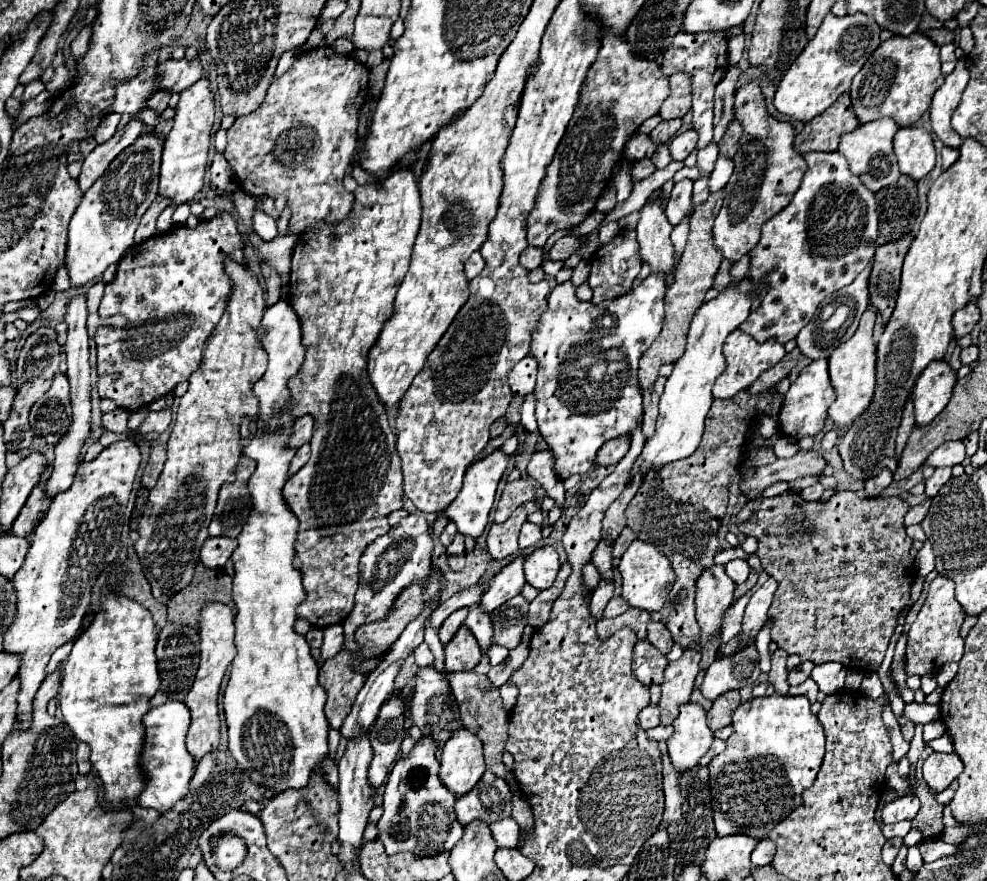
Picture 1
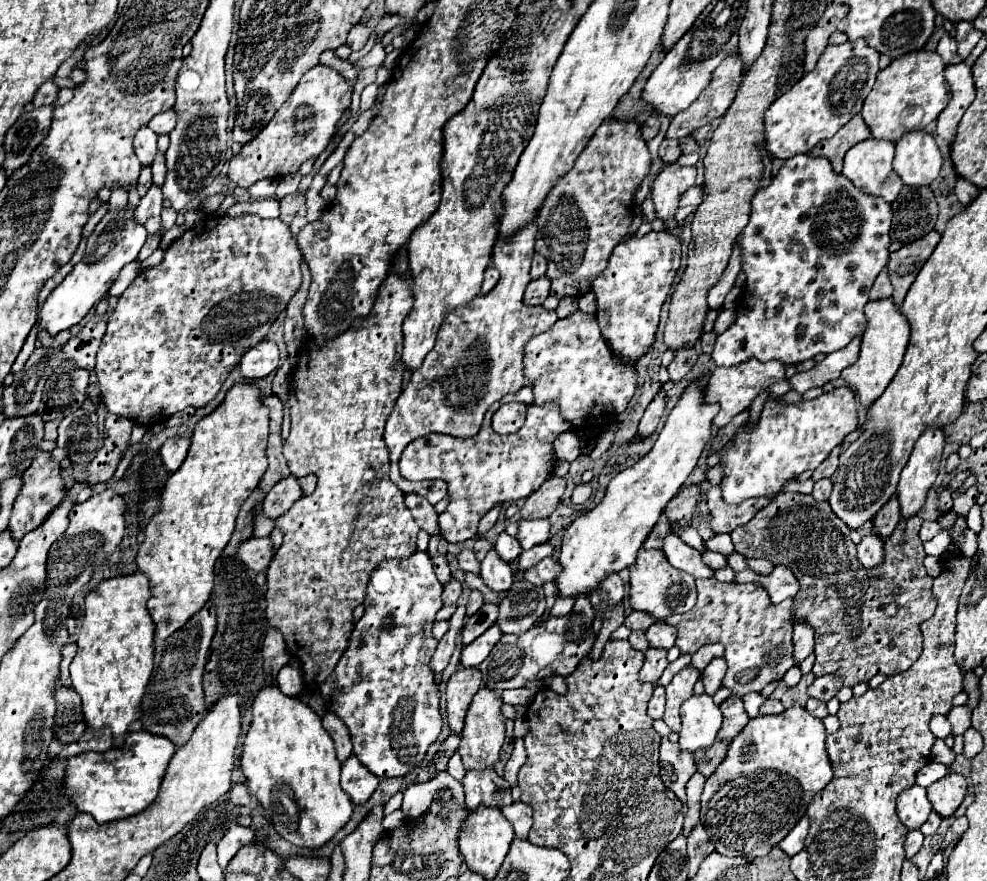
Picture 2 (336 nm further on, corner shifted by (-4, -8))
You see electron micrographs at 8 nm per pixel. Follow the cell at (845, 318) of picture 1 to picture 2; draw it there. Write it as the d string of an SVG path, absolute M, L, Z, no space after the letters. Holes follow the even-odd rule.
M851 339L851 343L847 347L825 355L825 359L815 363L813 369L803 371L803 373L795 373L789 379L791 389L797 393L805 393L811 387L823 387L827 381L837 379L845 367L849 367L857 361L859 345L861 345L861 339Z

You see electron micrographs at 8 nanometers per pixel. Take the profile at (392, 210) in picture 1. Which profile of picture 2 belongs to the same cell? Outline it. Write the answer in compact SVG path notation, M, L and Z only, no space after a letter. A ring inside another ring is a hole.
M389 271L379 287L379 295L371 313L355 319L351 327L317 345L307 337L297 365L289 375L287 403L291 417L291 433L283 441L283 455L293 475L317 475L317 487L311 495L297 499L287 511L275 519L275 527L283 531L283 545L267 569L267 619L285 637L287 649L301 661L305 687L317 689L337 665L353 631L351 613L365 599L365 587L371 571L385 559L409 557L417 551L415 541L419 525L405 505L405 493L389 479L389 455L383 443L385 419L395 407L403 385L401 325L413 307L411 273L399 275Z

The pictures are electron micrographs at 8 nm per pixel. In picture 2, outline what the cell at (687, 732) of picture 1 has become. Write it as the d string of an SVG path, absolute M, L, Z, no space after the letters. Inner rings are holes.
M707 693L689 697L681 705L681 721L683 721L683 727L679 731L681 751L695 753L711 747L721 727L721 719L723 717L719 707Z

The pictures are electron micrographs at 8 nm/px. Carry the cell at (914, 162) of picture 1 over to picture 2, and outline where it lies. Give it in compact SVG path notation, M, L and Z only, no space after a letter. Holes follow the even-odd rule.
M911 131L897 141L893 169L905 185L931 185L943 165L943 155L927 131Z

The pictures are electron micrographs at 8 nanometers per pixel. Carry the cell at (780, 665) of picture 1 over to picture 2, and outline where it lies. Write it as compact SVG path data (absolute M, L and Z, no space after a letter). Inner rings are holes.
M795 621L793 625L793 651L797 665L813 653L813 631L801 621Z

